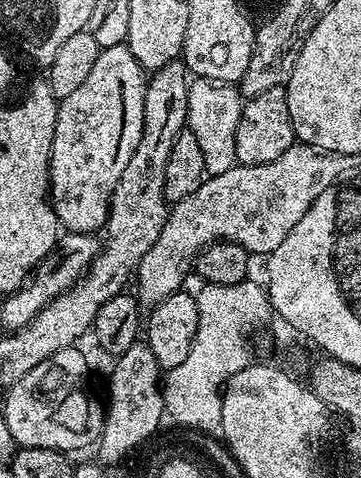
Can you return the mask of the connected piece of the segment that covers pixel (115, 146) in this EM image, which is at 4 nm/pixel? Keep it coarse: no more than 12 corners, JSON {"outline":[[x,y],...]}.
{"outline":[[99,51],[59,102],[49,201],[95,234],[141,140],[148,75]]}

